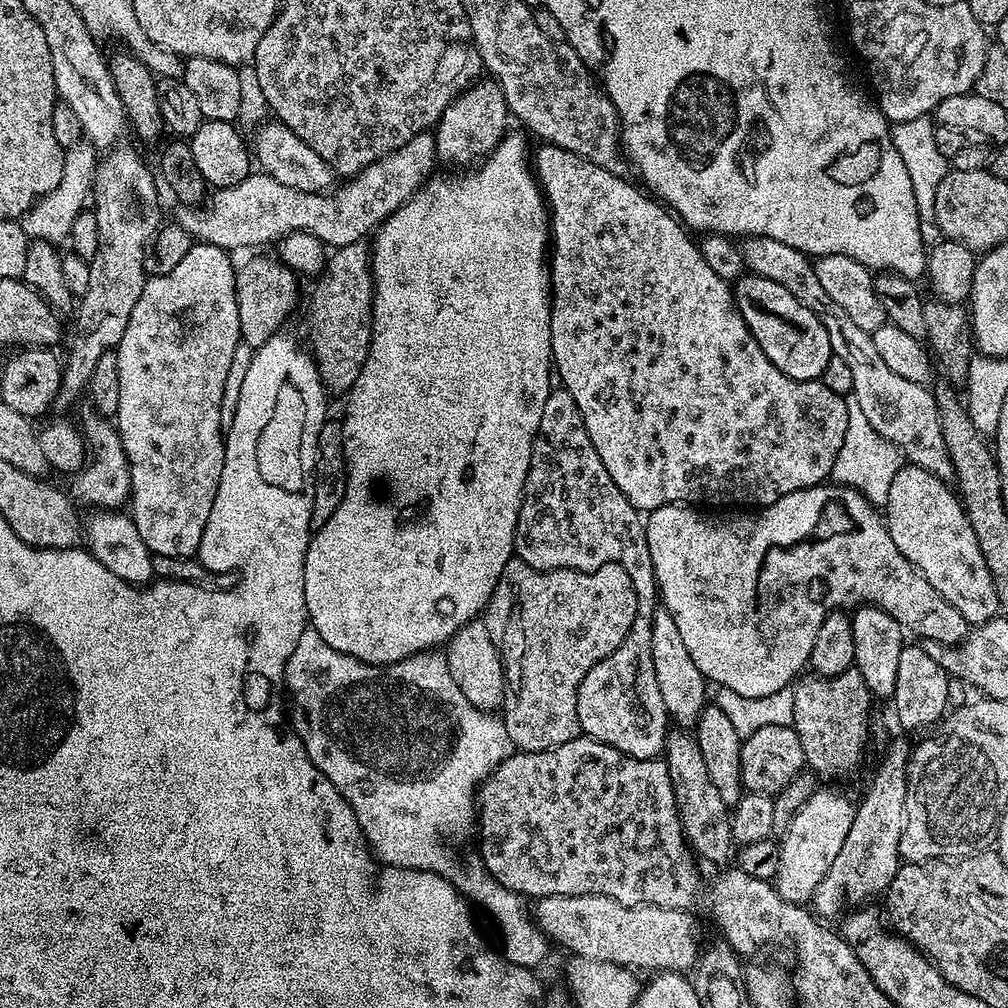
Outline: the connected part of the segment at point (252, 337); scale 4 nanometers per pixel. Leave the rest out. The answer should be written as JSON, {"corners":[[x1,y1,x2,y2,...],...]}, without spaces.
{"corners":[[254,256,248,259,242,266,236,268,235,297,238,300,238,322,241,341,250,348,257,348,266,343,272,336,284,326,286,318,293,310,298,298,298,276,283,262,275,257]]}

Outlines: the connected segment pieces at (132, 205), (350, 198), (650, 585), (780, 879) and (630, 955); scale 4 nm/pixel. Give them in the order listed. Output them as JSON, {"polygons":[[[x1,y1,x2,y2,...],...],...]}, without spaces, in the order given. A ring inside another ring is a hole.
{"polygons":[[[117,146,107,153,108,156,99,161,96,169,94,185,94,214,98,218,98,254,90,261,90,287,86,294,79,297,76,312,77,332,72,336,72,345,68,348,68,360,63,361,64,377,60,383,58,394,54,398,52,408,57,413,68,414,72,407,88,391,88,383,94,374,94,366,102,354,113,351,120,345,122,334,126,330,126,322,130,322,130,314,134,311,134,302,138,302,138,294,142,294,146,273,144,270,144,254,148,250,156,229,161,227,160,196,156,193,157,177,144,165,144,160,132,148]],[[431,131,419,132,410,142,390,155,375,160,355,176,345,179,340,189,337,187,331,194,322,192,303,192,290,186,282,186,274,178,263,174,250,174,242,182,229,188,217,188,199,206,177,207,175,223,181,224,192,236,193,241,202,244,213,244,225,250,232,248,252,248,255,244,268,244,290,235,292,232,305,231,318,238,329,249,335,250,342,246,350,246,350,242,364,240,369,234,384,223,384,219,394,210,398,210,412,195,417,192,425,180,433,175,432,162,437,159,435,148,436,137]],[[563,386,549,392,546,406,542,406,542,422,532,443,530,466,516,523,514,552,519,560,534,566,539,572,549,572,555,568,593,572,603,564,617,564,622,566,622,570,626,570,626,574,630,574,630,582,634,582,634,588,640,588,640,628,636,628,632,636,626,634,622,646,618,646,614,654,602,658,593,666,590,674,582,678,578,686,578,722,581,733,591,740,614,746,614,750,622,750,622,754,627,756,654,760,664,751,664,743,670,731,670,717,663,705,661,691,658,690,654,658,651,657,652,616,658,609,658,589,644,526,641,513,628,501,626,494,622,494,622,490,614,486,614,478,610,478,606,466,602,466,602,458,598,458,598,450,594,450,594,442,590,442,590,434,586,434,586,426,582,422,582,414,578,414,574,398,570,398]],[[817,787,812,797,794,814,789,828,782,833,779,841,780,853,774,887,777,894,791,904,804,906,811,901,814,890,818,890,818,882,826,878,826,870,834,866,834,858,838,858,842,842,846,842,846,834,850,834,856,804,832,788,835,787]],[[598,893,581,896,542,896,535,901,534,919,536,925,544,931,553,945,561,944,573,956,590,958,598,962,614,962,623,968,669,968,669,973,684,974,695,969,702,947,696,941,696,924,692,921,692,912,682,908,663,908,639,904,626,906,617,900,611,900]]]}

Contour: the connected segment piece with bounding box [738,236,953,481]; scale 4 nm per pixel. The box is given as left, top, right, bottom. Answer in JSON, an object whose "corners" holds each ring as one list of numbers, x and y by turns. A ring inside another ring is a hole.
{"corners":[[745,236,738,245,744,267,751,275,778,282,778,286,790,290,790,294,794,294,794,298,798,298,798,302,802,302,802,306,806,306,806,310,812,311,814,318,822,322,822,327,830,337,833,356,846,362,846,367,854,378,850,395,862,406,862,413,866,414,873,430,890,441,908,464,916,464,924,470,930,470,938,478,951,481,952,464,947,454,933,389,918,382,909,382,907,378,894,374,890,366,886,366,886,361,874,347,872,333,860,329,842,310,842,306,838,306,838,302,826,294,815,265,805,252,799,252,794,250,794,246,786,246,786,242,777,242,775,238,765,236]]}

